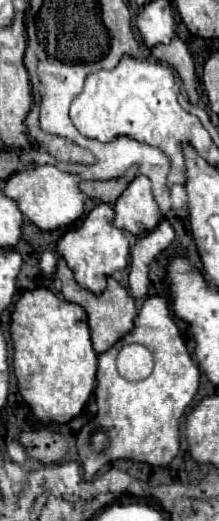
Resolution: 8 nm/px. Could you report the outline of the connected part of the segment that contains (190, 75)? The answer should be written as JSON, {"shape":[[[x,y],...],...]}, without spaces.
{"shape":[[[174,37],[168,45],[156,45],[152,49],[152,53],[154,53],[156,59],[172,65],[178,71],[178,75],[180,75],[180,79],[184,83],[184,89],[186,89],[190,101],[196,103],[198,101],[196,71],[194,71],[194,63],[192,63],[192,57],[188,53],[186,43],[180,37]]]}

